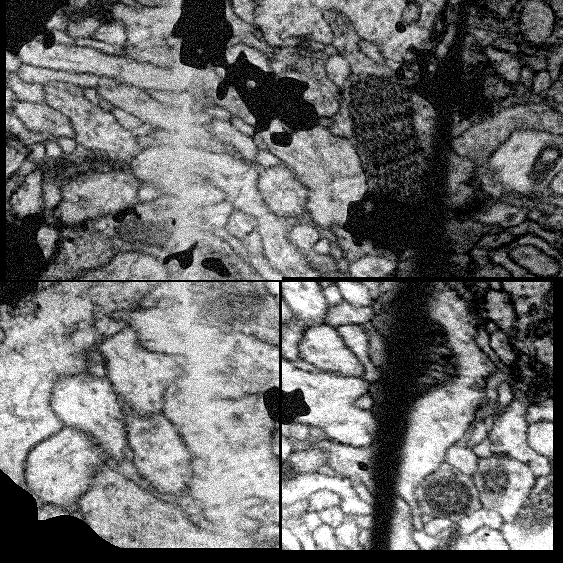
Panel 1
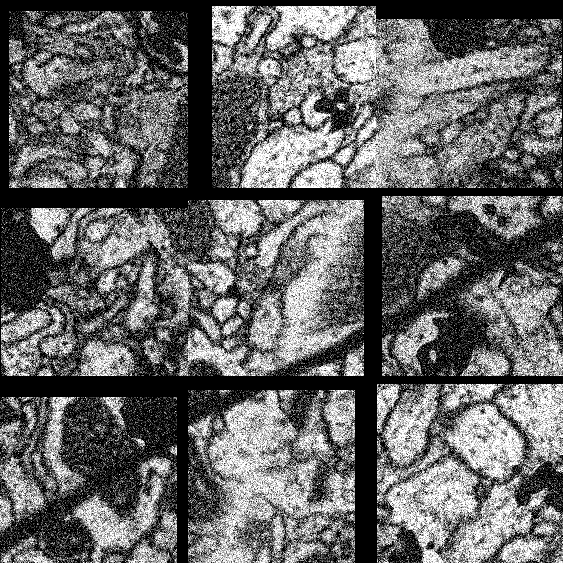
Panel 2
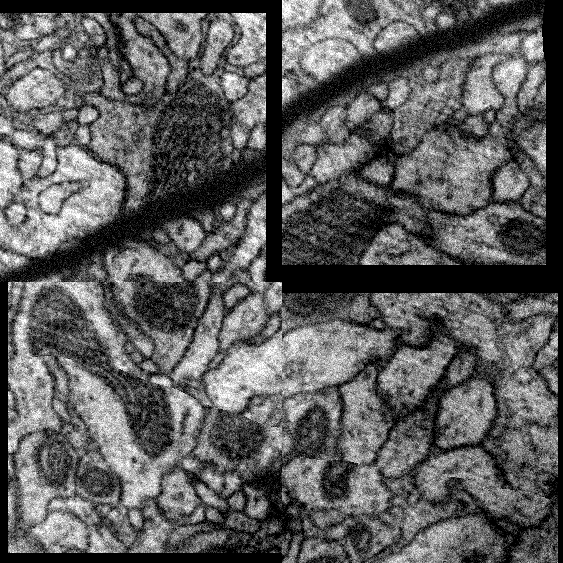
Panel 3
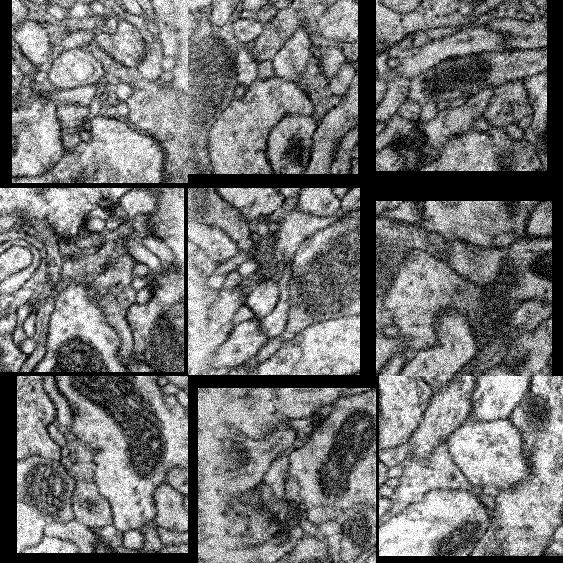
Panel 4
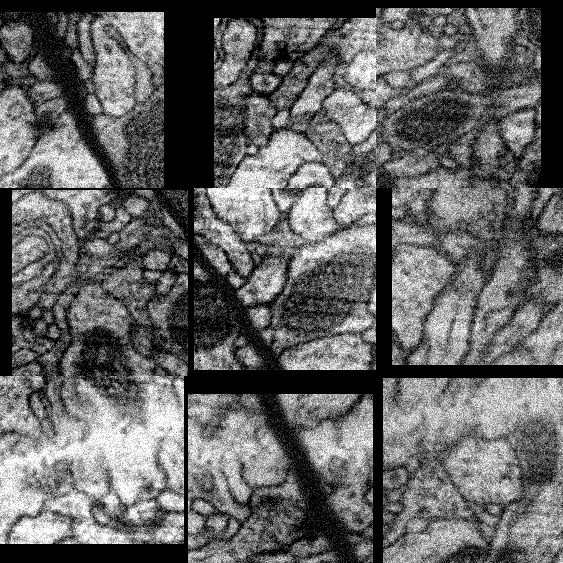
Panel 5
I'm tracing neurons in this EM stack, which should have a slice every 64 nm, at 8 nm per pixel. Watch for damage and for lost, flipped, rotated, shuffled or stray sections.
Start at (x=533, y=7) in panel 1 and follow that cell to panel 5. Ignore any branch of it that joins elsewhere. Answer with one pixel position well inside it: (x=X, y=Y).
(x=16, y=37)

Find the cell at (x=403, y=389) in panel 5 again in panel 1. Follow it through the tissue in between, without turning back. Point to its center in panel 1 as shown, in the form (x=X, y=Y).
(x=137, y=375)

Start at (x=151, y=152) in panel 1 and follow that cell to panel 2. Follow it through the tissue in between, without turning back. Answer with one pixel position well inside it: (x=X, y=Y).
(x=354, y=276)

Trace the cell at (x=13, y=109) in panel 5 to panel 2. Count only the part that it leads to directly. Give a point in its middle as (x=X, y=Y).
(x=45, y=219)

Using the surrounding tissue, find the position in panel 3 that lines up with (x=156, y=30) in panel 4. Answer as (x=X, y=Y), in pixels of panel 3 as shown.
(x=113, y=50)

